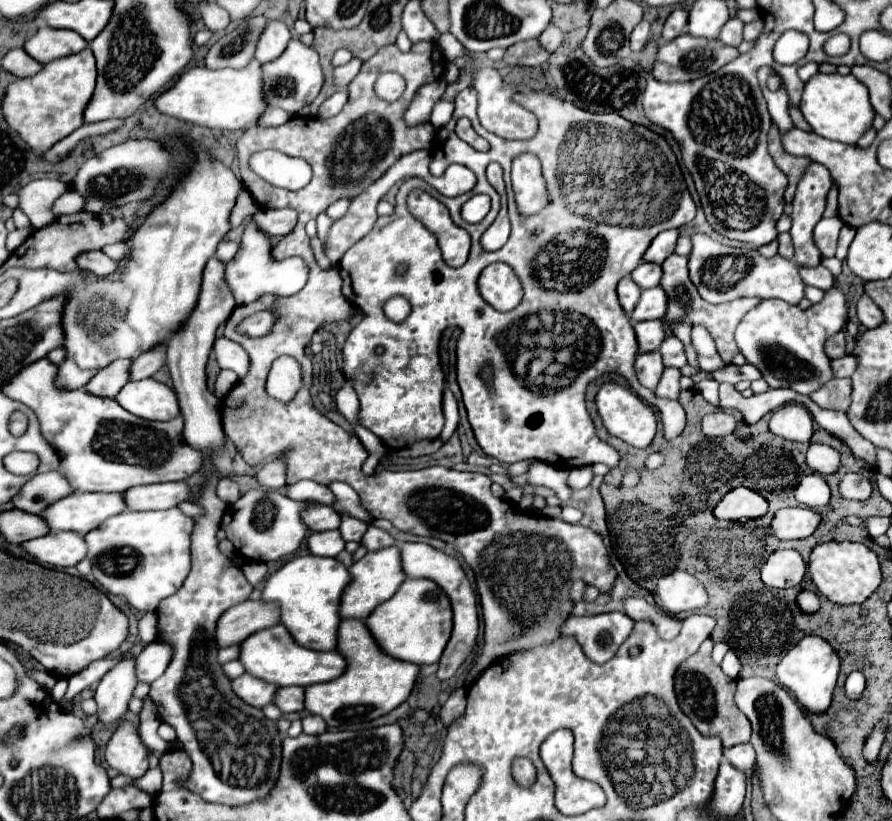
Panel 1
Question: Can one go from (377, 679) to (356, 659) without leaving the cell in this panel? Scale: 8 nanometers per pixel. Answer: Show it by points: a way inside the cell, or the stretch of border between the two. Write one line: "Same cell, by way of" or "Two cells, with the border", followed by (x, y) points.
Same cell, by way of (364, 671)

